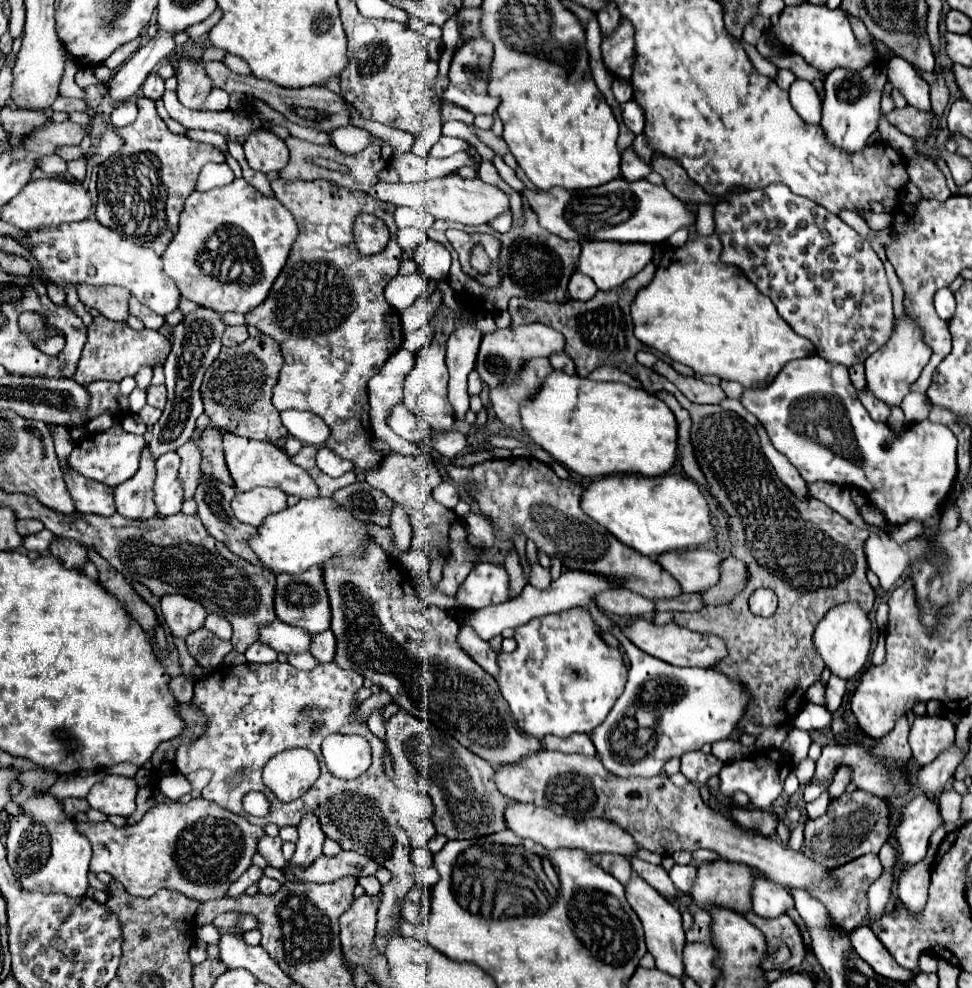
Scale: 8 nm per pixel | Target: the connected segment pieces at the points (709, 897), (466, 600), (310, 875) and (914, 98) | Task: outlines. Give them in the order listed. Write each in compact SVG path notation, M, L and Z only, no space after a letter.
M715 860L715 862L703 862L697 870L697 880L691 890L691 898L699 908L711 908L711 906L725 906L735 912L747 914L751 910L751 890L753 890L755 874L745 864L735 864L727 860Z
M481 562L481 564L473 566L473 572L469 572L469 576L465 578L465 584L461 584L461 590L453 598L447 598L445 610L453 610L453 608L479 610L489 604L503 604L505 600L509 600L509 574L507 574L507 570L503 568L503 564Z
M345 850L339 852L339 856L335 856L335 858L321 856L305 870L287 866L287 870L291 870L303 882L333 882L343 876L353 876L353 878L375 876L375 872L379 868L381 866L375 860L361 856L357 852L345 852Z
M899 56L889 60L889 82L903 92L907 104L925 112L931 108L929 84L917 74L917 70L907 60L901 60Z

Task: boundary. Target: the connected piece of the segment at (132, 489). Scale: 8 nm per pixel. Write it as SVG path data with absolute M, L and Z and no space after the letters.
M149 446L141 452L141 466L133 478L115 488L117 512L125 518L147 520L157 514L153 504L153 484L155 484L155 458Z

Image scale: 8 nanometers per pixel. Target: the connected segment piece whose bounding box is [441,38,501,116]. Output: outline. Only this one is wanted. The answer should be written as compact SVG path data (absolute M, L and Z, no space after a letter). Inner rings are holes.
M475 38L475 40L467 42L465 46L461 46L459 52L455 52L455 58L451 62L449 84L443 90L441 100L453 102L455 106L459 106L463 110L469 110L473 116L477 116L477 114L493 114L501 100L499 98L491 98L487 94L489 64L491 64L491 56L481 56L481 38Z

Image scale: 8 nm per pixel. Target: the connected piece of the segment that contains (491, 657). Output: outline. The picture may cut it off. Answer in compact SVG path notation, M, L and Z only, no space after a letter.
M461 628L457 642L461 644L461 648L481 666L485 668L485 672L489 672L491 676L499 674L497 668L497 654L489 648L489 644L485 640L481 640L471 628Z

